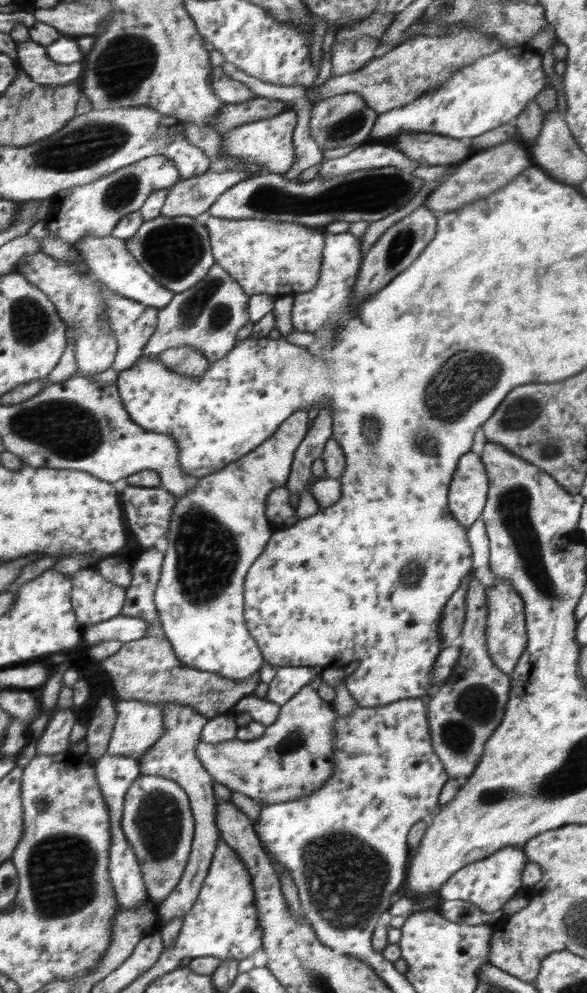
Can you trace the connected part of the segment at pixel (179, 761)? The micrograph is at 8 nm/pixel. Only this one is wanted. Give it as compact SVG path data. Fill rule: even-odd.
M166 703L160 709L163 712L163 733L159 741L149 748L145 758L140 760L139 769L144 774L160 775L177 782L186 791L195 818L195 835L186 868L178 886L158 907L158 918L161 920L161 924L166 926L171 920L185 916L192 908L202 888L203 880L209 872L209 866L221 836L215 819L217 800L214 797L214 789L212 789L215 780L198 762L195 755L195 747L198 746L201 730L209 718L195 711L192 707L183 707L174 703Z

